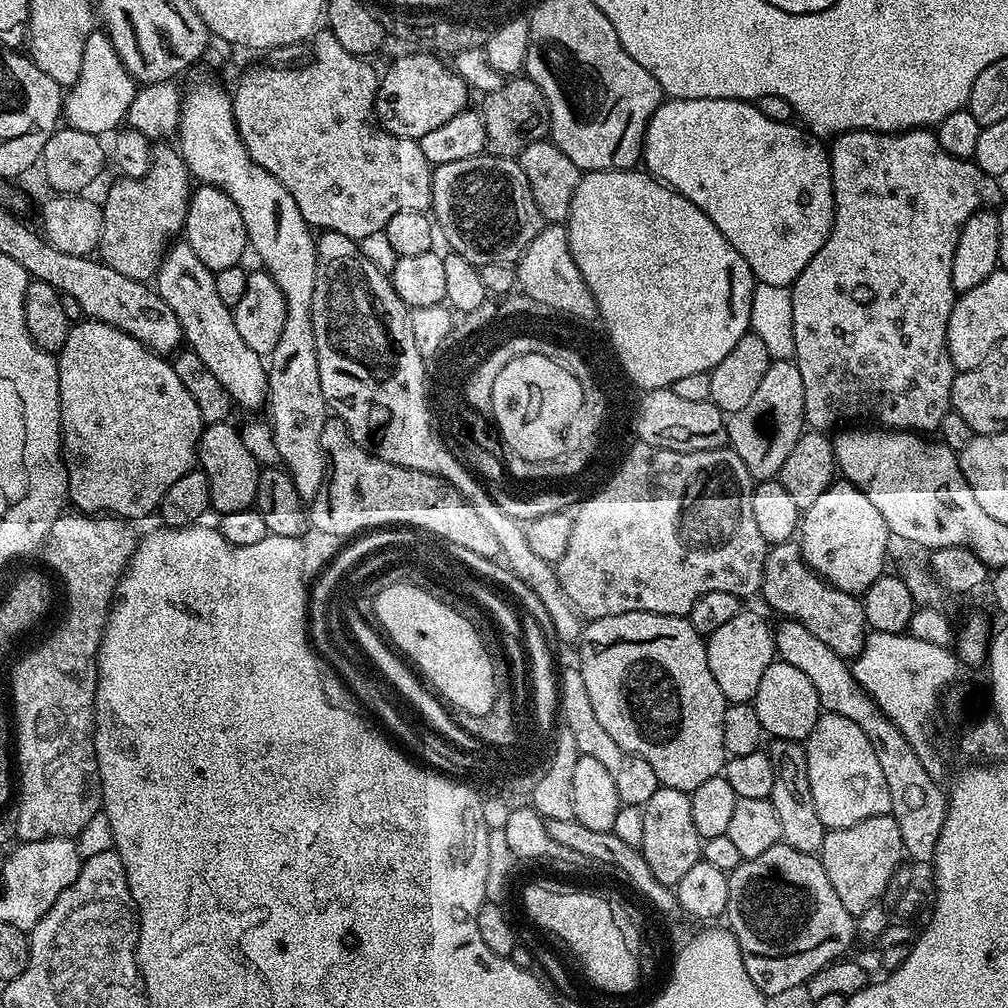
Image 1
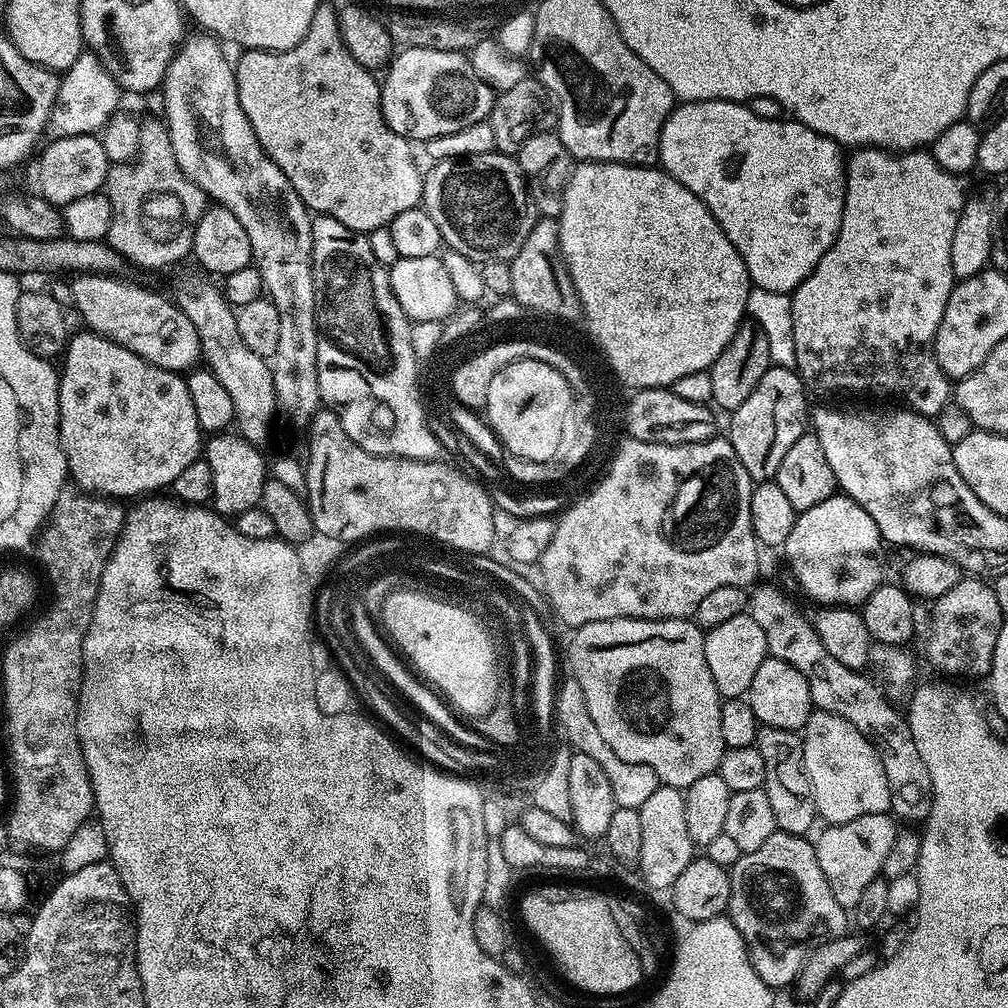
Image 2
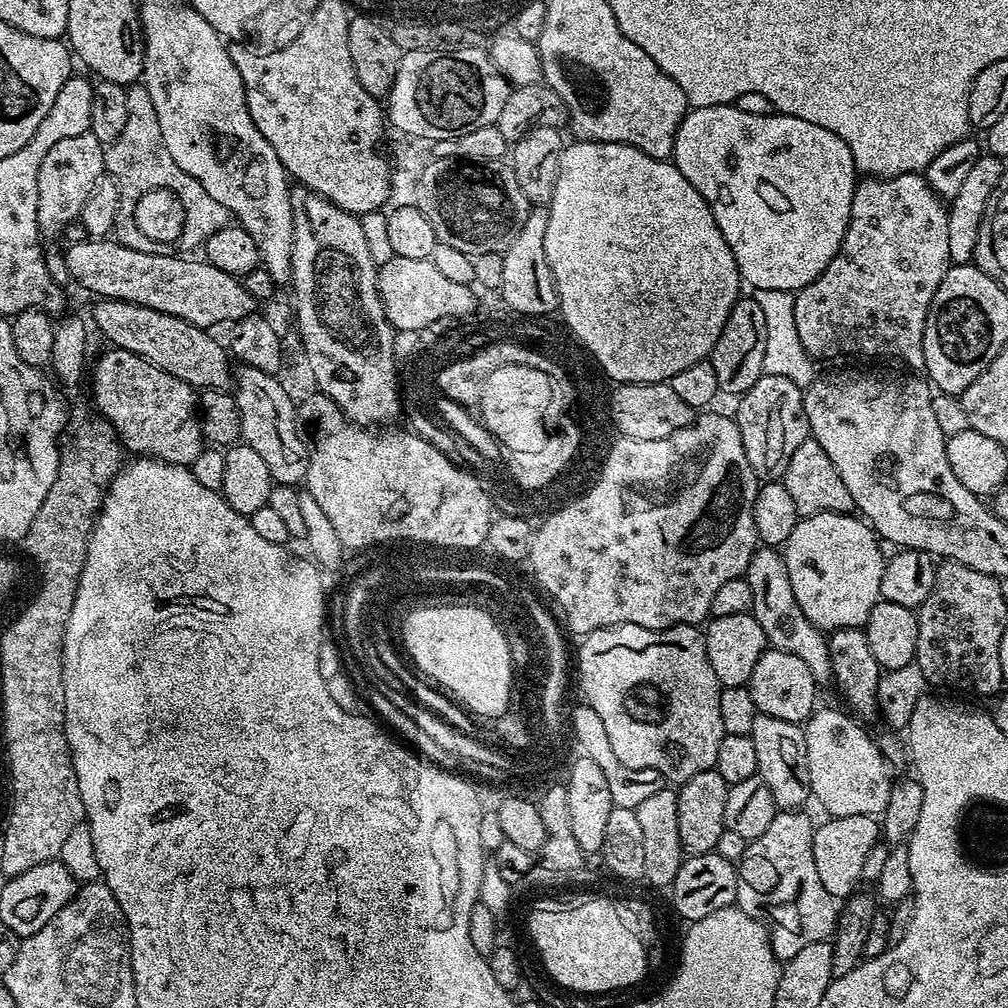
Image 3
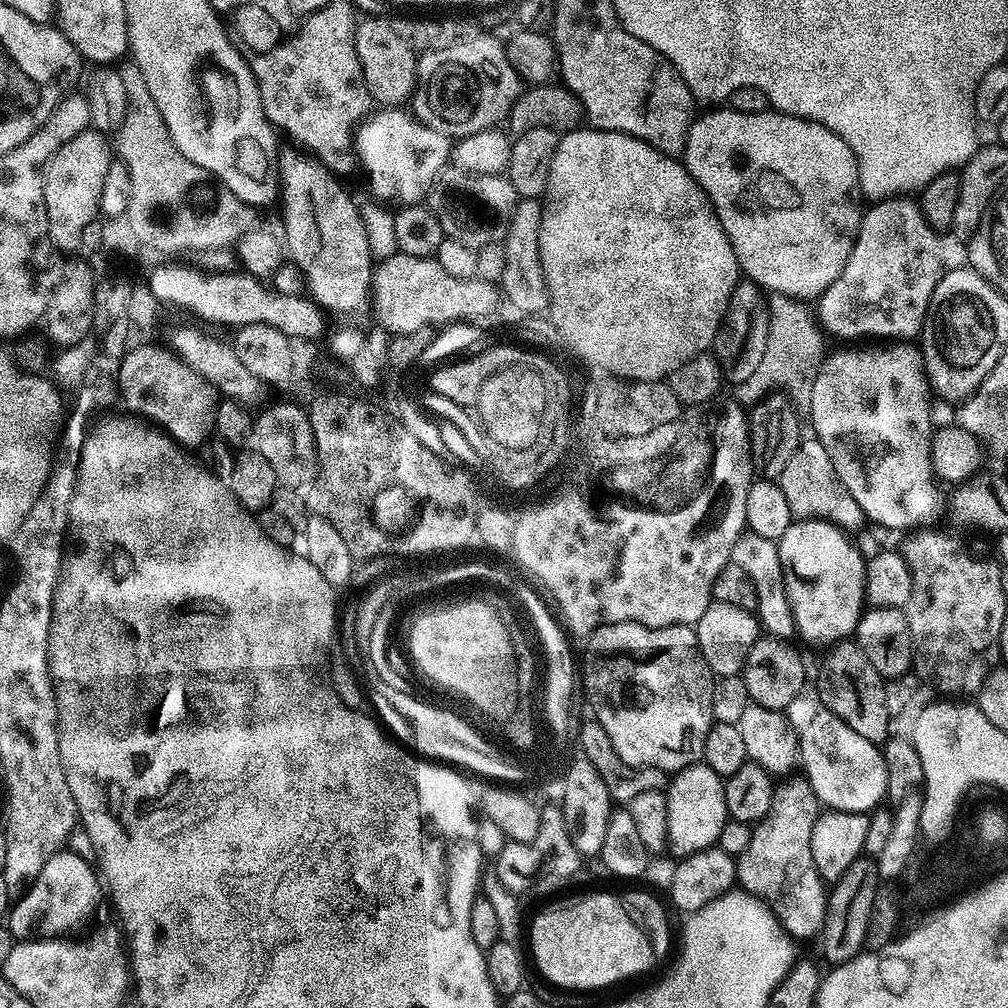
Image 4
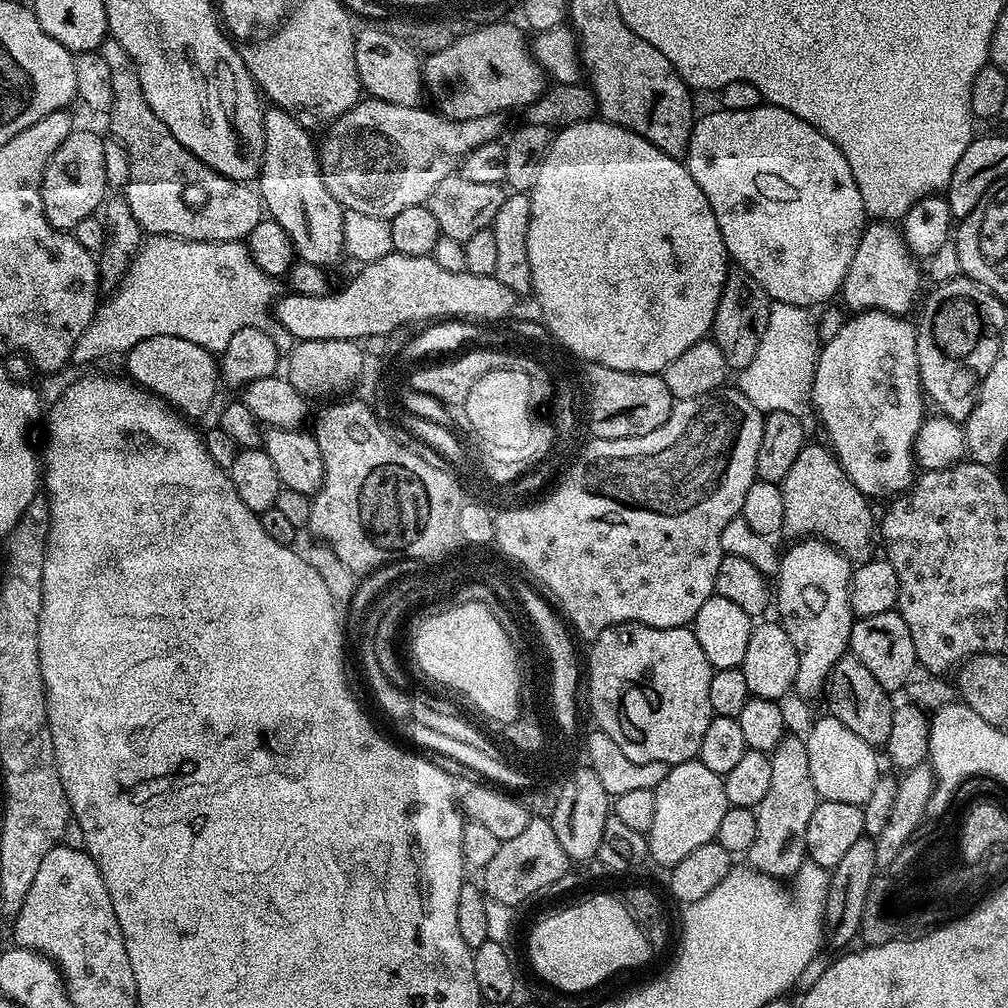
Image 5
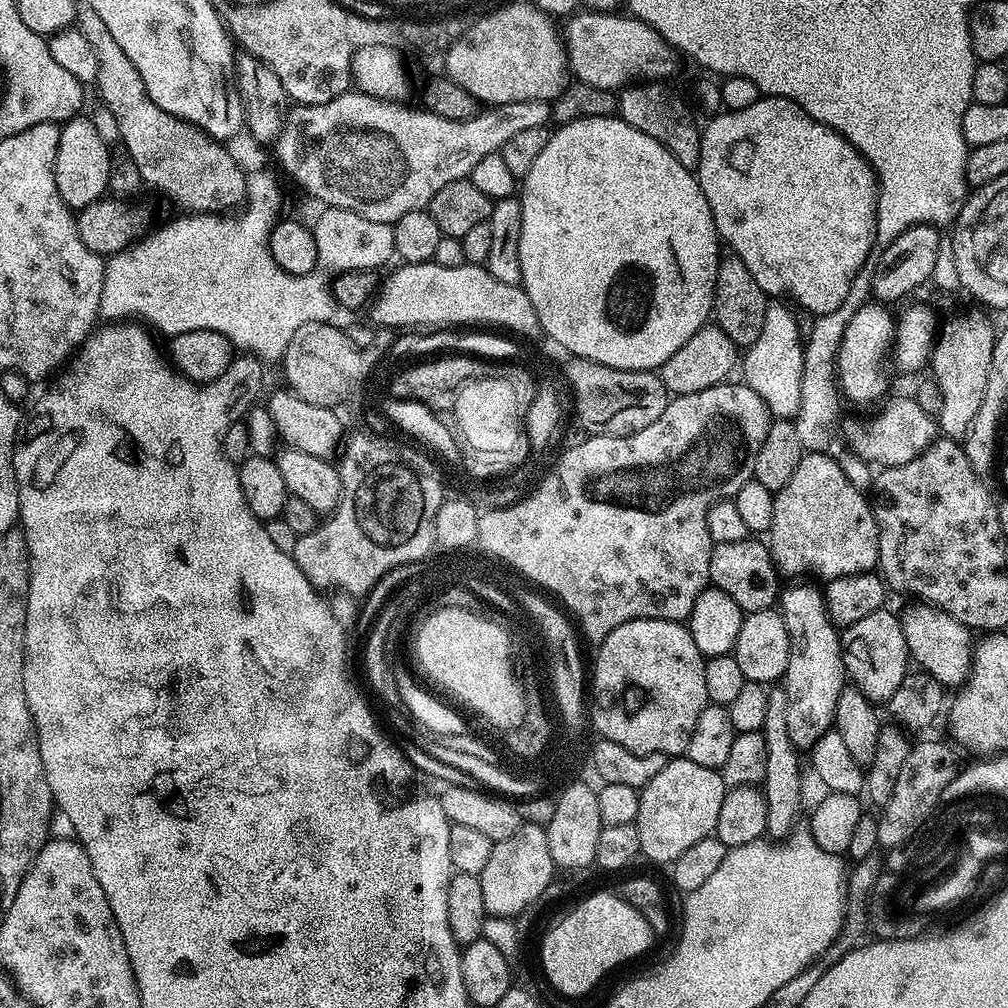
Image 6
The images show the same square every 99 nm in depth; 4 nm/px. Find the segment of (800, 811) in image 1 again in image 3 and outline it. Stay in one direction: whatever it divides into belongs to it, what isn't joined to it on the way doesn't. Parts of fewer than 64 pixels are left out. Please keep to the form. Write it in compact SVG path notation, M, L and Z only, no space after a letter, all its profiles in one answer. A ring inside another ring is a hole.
M757 714L750 735L754 742L754 755L758 758L757 773L762 778L762 782L770 786L770 794L774 798L777 809L803 809L804 799L809 799L810 796L803 727L794 722L786 722L782 718Z

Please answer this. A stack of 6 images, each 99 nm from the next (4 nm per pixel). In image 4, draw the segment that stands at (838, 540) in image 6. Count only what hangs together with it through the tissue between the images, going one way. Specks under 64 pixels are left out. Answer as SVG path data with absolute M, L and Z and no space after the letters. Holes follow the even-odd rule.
M801 439L798 450L794 450L790 462L786 462L786 470L782 470L778 483L796 520L825 520L848 534L854 534L866 524L862 506L854 502L854 494L850 494L850 490L842 486L838 474L834 474L834 462L830 462L830 454L826 454L826 446L822 446L820 440Z

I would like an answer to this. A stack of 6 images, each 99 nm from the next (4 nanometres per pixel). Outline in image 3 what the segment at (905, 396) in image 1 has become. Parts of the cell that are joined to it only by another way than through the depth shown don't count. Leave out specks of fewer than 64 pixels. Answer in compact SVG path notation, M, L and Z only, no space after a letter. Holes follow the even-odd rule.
M907 172L897 176L885 176L883 178L864 178L857 183L854 202L850 206L850 222L844 235L842 246L838 254L822 270L822 274L814 282L795 293L794 322L798 325L798 338L809 356L817 362L823 360L836 360L839 356L885 356L888 360L901 360L909 364L909 369L920 370L924 367L924 331L926 330L926 318L932 305L934 294L942 282L952 264L950 258L950 226L948 225L948 208L940 195L929 186L927 179L921 173Z

